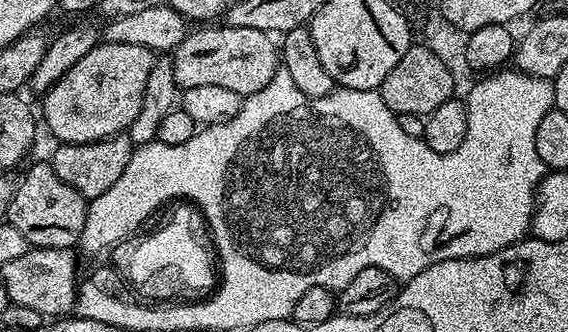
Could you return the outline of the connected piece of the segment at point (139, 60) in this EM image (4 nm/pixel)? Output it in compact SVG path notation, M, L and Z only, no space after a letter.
M101 41L100 45L90 48L90 52L86 52L86 56L82 56L82 60L78 60L78 64L74 64L74 68L70 68L70 72L66 72L66 76L62 76L52 87L48 93L43 95L44 114L42 110L42 122L48 125L48 130L57 139L57 143L63 144L86 144L87 142L97 142L103 138L113 138L116 134L122 134L127 131L130 124L134 124L134 116L138 116L138 108L142 108L142 95L146 93L146 80L150 77L150 68L154 61L153 51L146 48L138 48L138 44L114 44L113 42Z

